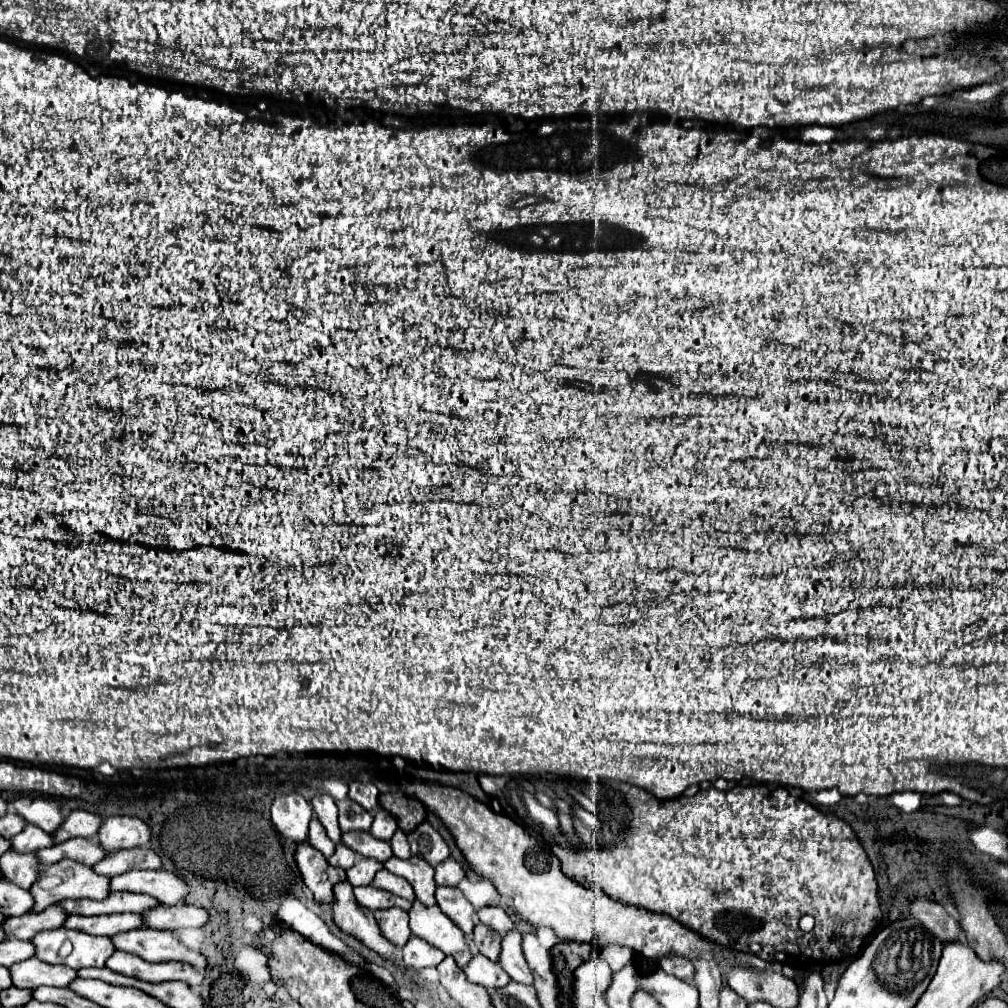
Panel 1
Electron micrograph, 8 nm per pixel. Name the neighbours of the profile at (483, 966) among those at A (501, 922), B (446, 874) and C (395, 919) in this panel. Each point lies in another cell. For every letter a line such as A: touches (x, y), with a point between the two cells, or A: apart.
A: apart
B: apart
C: apart

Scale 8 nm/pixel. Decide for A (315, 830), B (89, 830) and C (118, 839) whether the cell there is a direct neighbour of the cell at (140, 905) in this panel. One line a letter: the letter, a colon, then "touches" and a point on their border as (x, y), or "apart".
A: apart
B: apart
C: apart

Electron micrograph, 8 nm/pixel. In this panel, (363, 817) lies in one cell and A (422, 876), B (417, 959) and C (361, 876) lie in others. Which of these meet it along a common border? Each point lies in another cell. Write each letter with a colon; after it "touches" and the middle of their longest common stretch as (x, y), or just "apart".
A: apart
B: apart
C: apart

